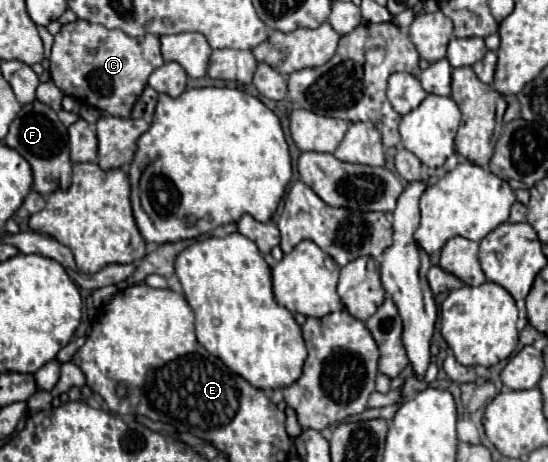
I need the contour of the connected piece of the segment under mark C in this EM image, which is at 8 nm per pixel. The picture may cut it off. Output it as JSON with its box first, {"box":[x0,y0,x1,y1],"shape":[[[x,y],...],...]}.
{"box":[51,19,163,119],"shape":[[[77,19],[63,25],[55,35],[51,51],[51,79],[65,95],[73,95],[103,113],[129,119],[149,75],[163,63],[159,37],[129,37],[121,29],[105,29],[103,25]]]}

